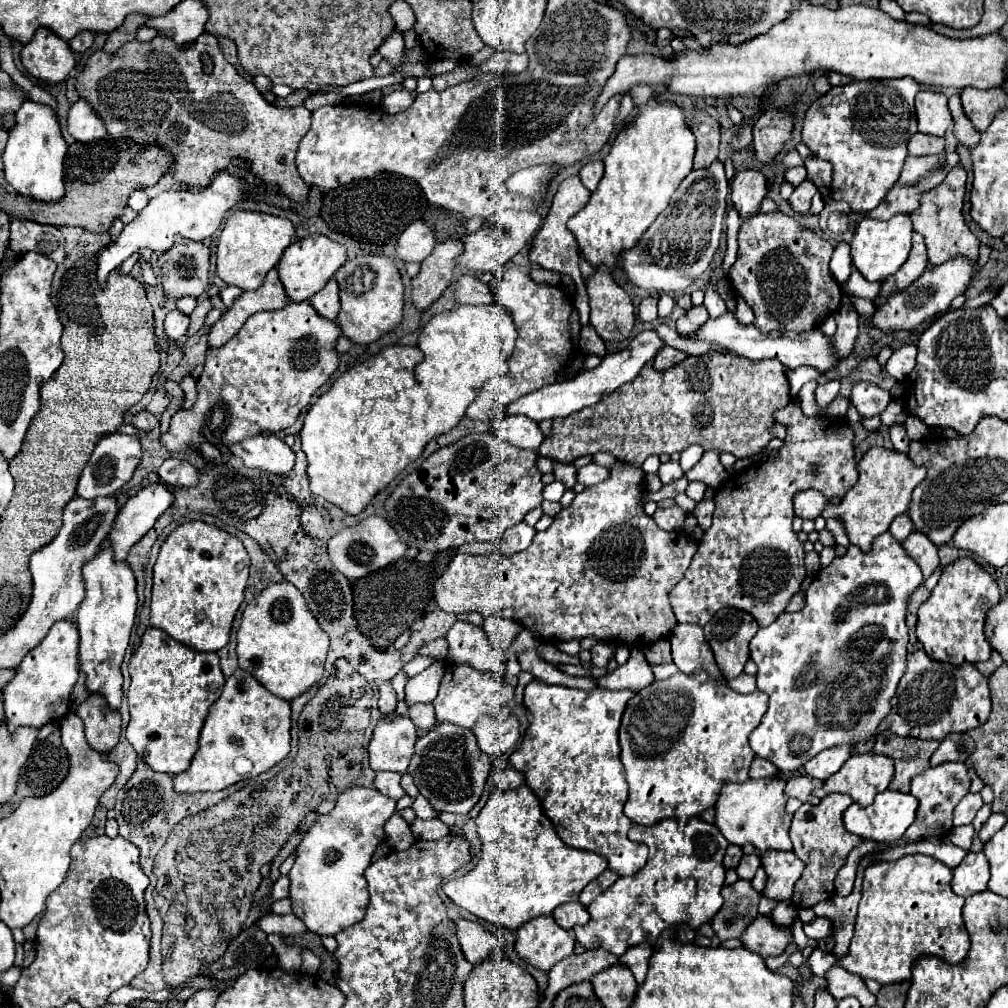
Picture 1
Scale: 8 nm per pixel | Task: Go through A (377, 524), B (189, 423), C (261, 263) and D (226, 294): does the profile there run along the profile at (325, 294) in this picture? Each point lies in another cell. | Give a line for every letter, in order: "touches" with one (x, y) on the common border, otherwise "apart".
A: apart
B: touches (319, 314)
C: apart
D: apart

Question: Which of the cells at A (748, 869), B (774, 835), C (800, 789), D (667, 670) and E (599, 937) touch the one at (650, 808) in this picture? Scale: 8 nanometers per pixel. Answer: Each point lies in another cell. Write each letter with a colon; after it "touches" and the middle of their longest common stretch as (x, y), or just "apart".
A: apart
B: touches (726, 783)
C: apart
D: touches (668, 677)
E: touches (657, 822)

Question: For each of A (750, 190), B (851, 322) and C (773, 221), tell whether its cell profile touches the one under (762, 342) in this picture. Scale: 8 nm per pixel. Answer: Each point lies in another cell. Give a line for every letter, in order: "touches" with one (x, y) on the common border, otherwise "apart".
A: apart
B: touches (835, 348)
C: touches (783, 330)

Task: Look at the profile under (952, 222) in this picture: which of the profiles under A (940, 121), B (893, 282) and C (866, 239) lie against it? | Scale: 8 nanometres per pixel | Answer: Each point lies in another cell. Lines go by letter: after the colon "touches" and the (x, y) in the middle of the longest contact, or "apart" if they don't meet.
A: apart
B: touches (925, 245)
C: touches (912, 223)

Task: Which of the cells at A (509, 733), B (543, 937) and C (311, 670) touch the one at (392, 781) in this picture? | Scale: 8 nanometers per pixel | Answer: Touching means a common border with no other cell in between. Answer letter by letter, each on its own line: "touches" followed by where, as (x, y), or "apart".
A: apart
B: apart
C: apart

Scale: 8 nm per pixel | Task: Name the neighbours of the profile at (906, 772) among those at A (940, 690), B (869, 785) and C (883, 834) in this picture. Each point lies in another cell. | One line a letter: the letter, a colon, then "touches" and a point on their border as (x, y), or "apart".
A: touches (907, 736)
B: touches (892, 762)
C: touches (898, 791)

